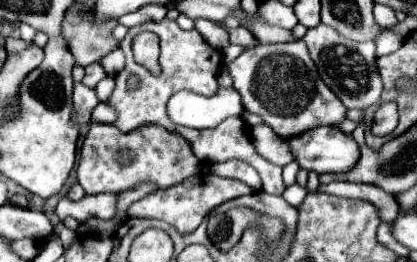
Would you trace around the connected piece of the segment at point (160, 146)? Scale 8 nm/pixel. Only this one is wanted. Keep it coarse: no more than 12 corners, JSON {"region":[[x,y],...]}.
{"region":[[91,123],[85,193],[167,189],[197,173],[187,139],[155,125]]}

